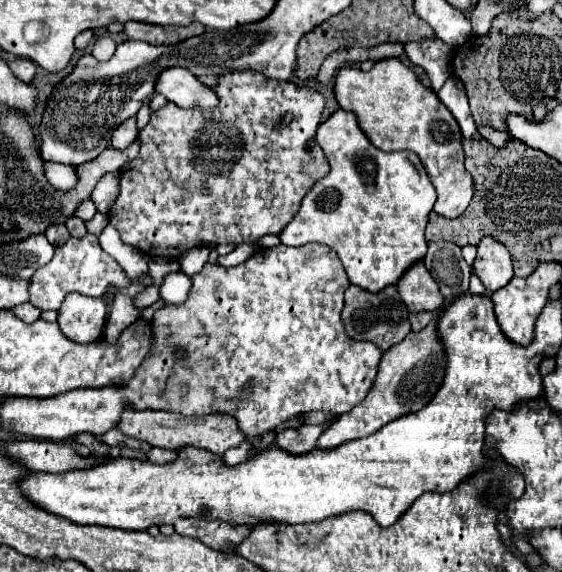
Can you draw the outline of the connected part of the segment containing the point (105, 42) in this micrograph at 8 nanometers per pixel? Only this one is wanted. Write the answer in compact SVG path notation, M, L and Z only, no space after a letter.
M99 37L95 41L95 47L93 47L93 57L97 61L109 61L113 57L113 53L115 53L115 47L117 45L115 45L115 41L111 37Z

